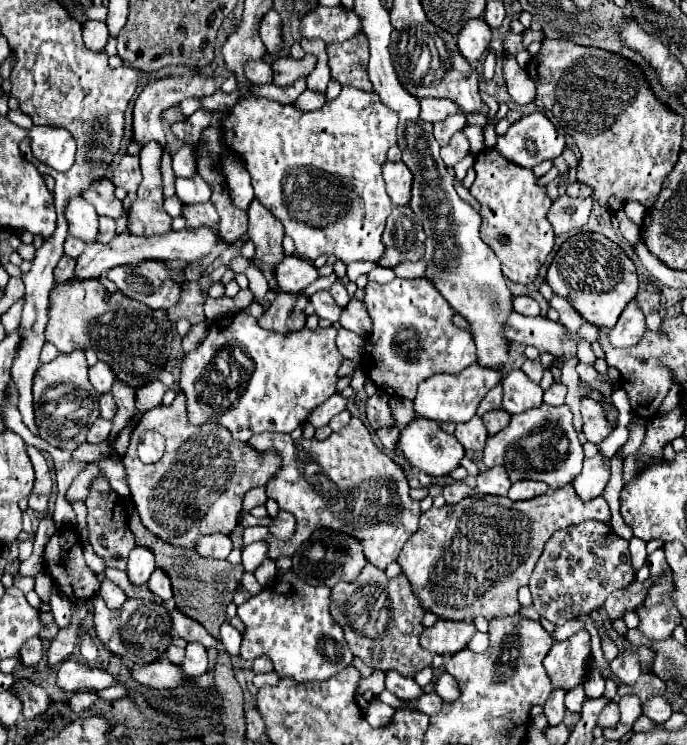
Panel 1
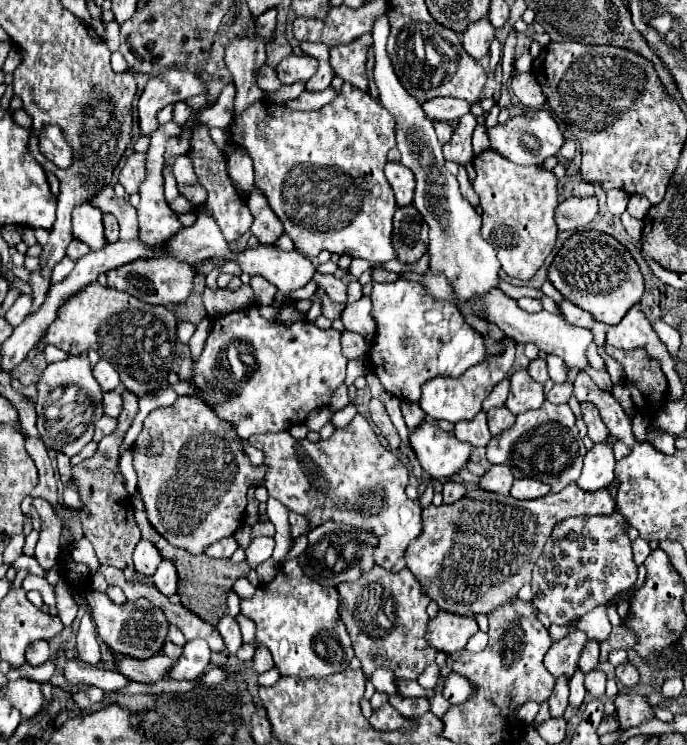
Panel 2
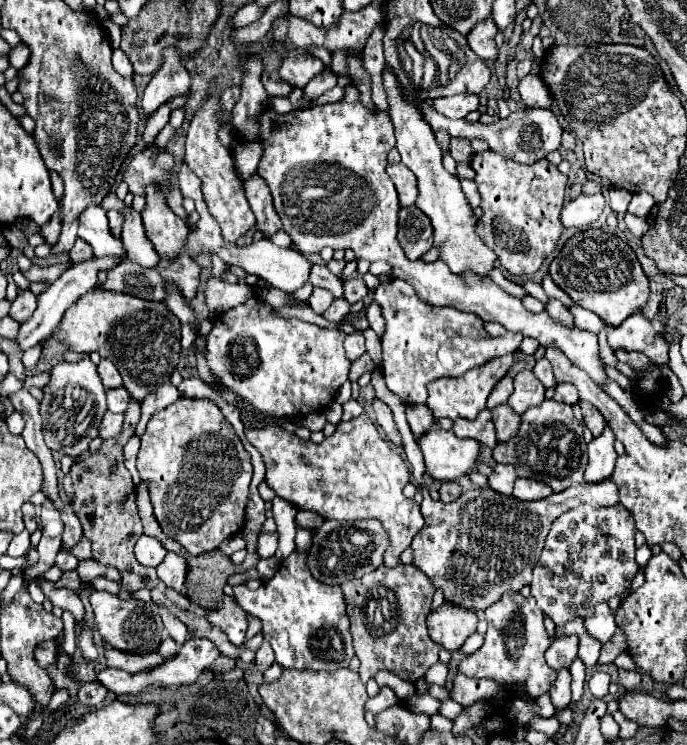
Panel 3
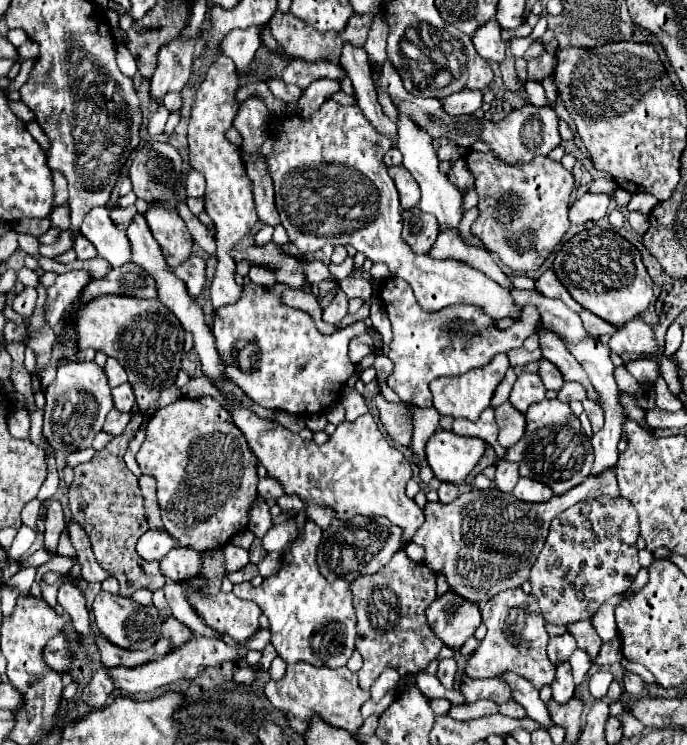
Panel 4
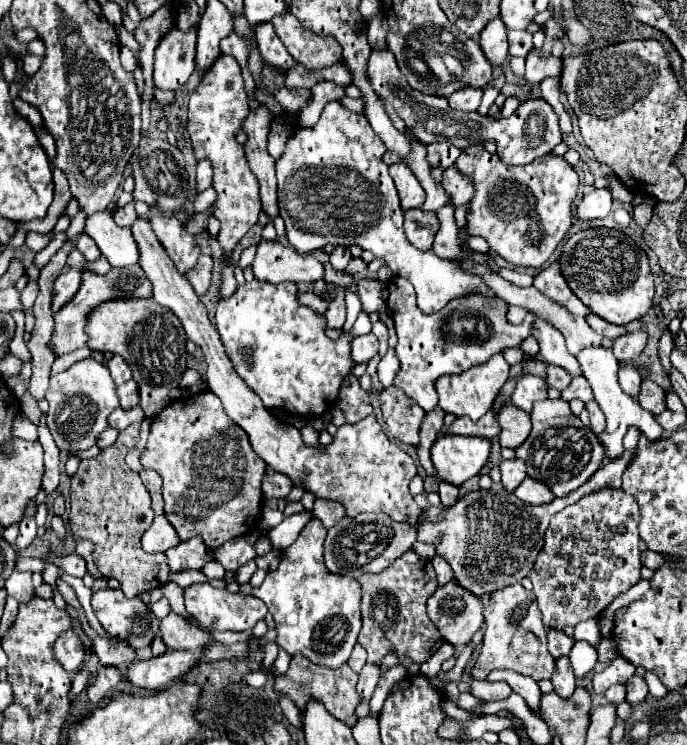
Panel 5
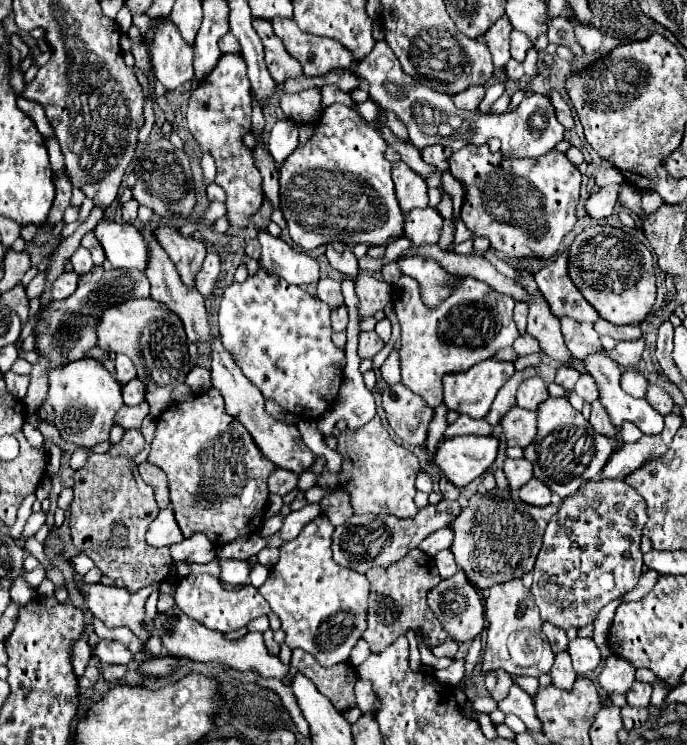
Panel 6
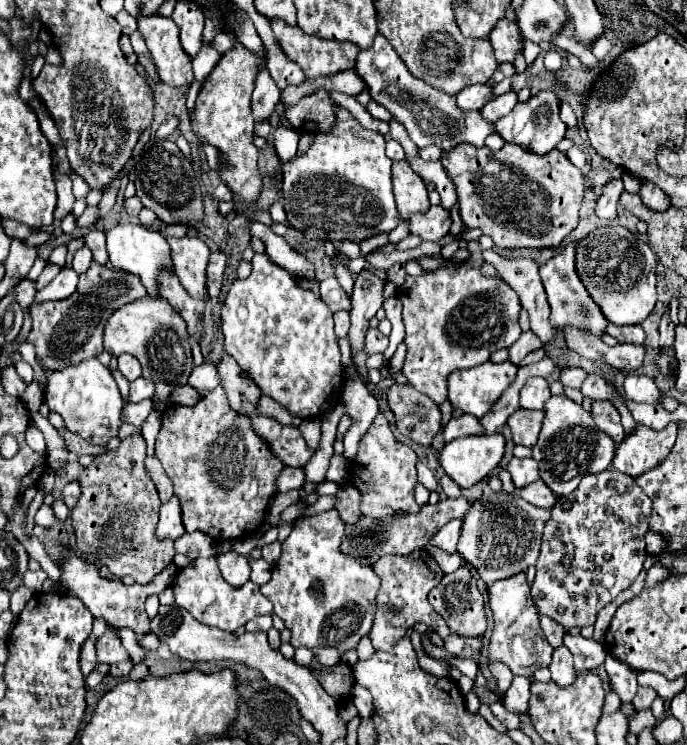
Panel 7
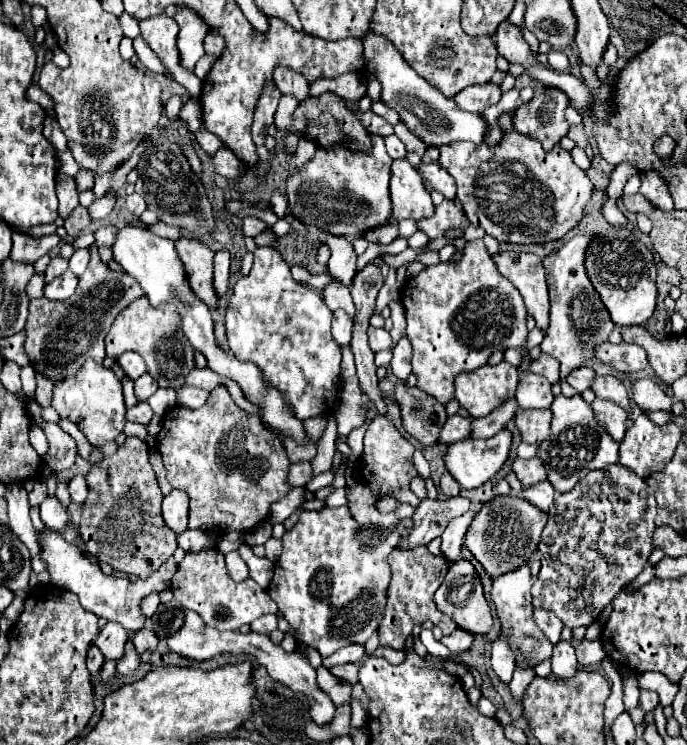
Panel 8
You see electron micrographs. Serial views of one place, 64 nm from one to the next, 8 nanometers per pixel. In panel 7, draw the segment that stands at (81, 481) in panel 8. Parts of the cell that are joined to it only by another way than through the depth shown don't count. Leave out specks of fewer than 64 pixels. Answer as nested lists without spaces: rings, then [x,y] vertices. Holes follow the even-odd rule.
[[[70,482],[64,490],[62,490],[62,498],[64,498],[64,504],[72,510],[76,506],[76,500],[80,498],[80,488],[78,488],[78,482]]]

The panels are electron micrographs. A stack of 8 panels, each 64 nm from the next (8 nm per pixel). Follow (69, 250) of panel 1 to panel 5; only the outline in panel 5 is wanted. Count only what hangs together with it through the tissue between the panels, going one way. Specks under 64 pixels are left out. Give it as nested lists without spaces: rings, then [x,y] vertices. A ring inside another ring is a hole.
[[[82,234],[78,240],[76,240],[76,248],[82,252],[82,256],[88,260],[88,262],[94,262],[98,256],[100,256],[100,250],[96,248],[96,244],[92,242],[90,236]]]

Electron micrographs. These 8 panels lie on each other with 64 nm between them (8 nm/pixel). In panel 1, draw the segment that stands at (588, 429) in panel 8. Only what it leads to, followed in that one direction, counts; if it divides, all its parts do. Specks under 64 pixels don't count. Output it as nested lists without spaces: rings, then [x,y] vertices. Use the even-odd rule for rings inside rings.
[[[542,404],[538,408],[512,416],[508,428],[486,440],[482,458],[486,468],[504,466],[512,482],[540,480],[546,482],[550,490],[570,484],[580,474],[582,460],[584,450],[572,426],[572,412],[566,404],[562,406]]]

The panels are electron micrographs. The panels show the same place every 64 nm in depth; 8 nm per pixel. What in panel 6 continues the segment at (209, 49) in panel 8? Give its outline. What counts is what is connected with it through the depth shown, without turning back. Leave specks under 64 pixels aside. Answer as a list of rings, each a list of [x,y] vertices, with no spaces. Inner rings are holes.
[[[228,32],[226,36],[222,36],[218,44],[220,44],[220,50],[222,50],[224,54],[226,54],[226,52],[232,52],[232,54],[242,54],[242,52],[240,52],[240,42],[238,42],[238,40],[236,40],[236,36],[232,36],[230,32]]]

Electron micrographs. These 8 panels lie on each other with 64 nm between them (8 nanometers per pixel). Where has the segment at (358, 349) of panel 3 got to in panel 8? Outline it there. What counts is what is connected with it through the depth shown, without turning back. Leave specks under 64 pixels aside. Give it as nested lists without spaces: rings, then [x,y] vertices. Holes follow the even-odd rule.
[[[368,328],[368,342],[370,342],[372,352],[380,352],[380,350],[390,350],[392,348],[390,334],[384,328]]]

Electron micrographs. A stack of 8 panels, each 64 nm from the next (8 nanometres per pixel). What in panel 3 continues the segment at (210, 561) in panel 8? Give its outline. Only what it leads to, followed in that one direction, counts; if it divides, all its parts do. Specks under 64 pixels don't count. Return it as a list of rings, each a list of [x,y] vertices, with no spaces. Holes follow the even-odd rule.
[[[224,596],[224,602],[218,610],[212,610],[206,614],[206,618],[216,624],[234,646],[240,646],[244,642],[246,634],[246,612],[228,596]]]

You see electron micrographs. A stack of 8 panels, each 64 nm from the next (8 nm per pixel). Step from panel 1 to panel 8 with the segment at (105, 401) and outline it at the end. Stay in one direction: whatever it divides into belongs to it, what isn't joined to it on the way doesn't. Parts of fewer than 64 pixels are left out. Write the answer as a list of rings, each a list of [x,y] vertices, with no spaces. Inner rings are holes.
[[[144,374],[134,382],[134,394],[138,400],[148,400],[156,390],[158,390],[158,384],[154,378],[150,378],[150,374]]]

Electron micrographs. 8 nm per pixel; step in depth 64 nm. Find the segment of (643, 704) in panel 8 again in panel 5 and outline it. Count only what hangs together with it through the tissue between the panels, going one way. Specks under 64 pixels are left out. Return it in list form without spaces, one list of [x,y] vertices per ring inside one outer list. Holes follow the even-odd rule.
[[[634,674],[634,676],[626,682],[626,700],[628,700],[630,704],[638,704],[638,702],[642,702],[642,700],[646,698],[646,694],[648,694],[648,686],[646,686],[644,678],[638,676],[638,674]]]

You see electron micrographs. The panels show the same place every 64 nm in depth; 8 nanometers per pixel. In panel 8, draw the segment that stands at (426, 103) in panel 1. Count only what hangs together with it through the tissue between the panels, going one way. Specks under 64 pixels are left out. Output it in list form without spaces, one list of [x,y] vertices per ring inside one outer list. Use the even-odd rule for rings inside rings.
[[[482,84],[482,86],[468,86],[462,92],[458,92],[454,96],[454,102],[466,110],[466,112],[476,112],[482,114],[488,106],[496,104],[500,100],[502,92],[498,88],[498,84]]]

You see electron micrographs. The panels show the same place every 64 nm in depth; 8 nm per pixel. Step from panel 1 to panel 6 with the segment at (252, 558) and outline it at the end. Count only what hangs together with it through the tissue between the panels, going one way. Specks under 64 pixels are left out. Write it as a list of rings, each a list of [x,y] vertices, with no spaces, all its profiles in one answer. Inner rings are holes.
[[[308,504],[308,506],[304,506],[304,508],[298,510],[298,512],[290,512],[290,514],[284,518],[282,528],[278,530],[282,542],[294,540],[296,534],[300,534],[300,530],[302,530],[310,520],[314,520],[314,518],[320,514],[318,508],[320,508],[318,504]]]

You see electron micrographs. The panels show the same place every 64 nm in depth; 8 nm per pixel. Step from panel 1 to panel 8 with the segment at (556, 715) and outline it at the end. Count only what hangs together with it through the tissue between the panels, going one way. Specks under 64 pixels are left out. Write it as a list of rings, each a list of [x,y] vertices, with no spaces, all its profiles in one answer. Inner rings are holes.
[[[560,640],[554,646],[554,654],[552,654],[550,662],[552,662],[552,674],[560,680],[570,680],[578,670],[574,648],[564,640]]]

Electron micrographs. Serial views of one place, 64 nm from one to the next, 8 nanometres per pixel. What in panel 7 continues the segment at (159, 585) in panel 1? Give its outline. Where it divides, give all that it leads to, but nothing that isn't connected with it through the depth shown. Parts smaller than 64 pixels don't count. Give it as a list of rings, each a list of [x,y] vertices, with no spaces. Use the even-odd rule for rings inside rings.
[[[192,532],[192,534],[184,534],[182,538],[178,538],[174,542],[176,552],[196,560],[196,558],[208,558],[208,556],[216,556],[218,554],[218,546],[216,542],[204,534],[204,532]]]

